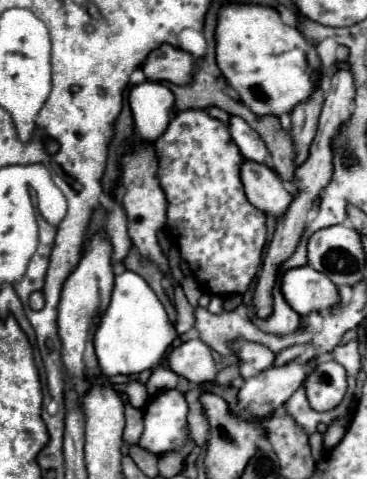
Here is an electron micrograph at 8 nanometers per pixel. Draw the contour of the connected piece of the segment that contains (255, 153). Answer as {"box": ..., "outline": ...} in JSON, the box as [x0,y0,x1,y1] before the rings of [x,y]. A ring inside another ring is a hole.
{"box":[229,117,267,163],"outline":[[[231,117],[229,119],[229,133],[233,137],[233,141],[237,143],[241,155],[245,159],[251,159],[251,161],[257,161],[257,163],[265,163],[267,159],[267,147],[265,143],[261,141],[261,137],[241,119],[241,117]]]}

